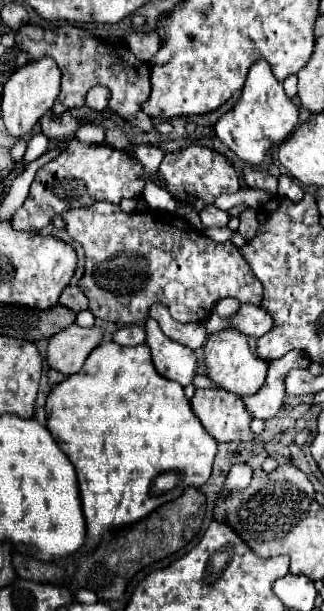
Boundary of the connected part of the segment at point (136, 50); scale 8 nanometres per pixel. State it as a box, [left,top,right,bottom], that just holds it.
[125,32,163,62]

